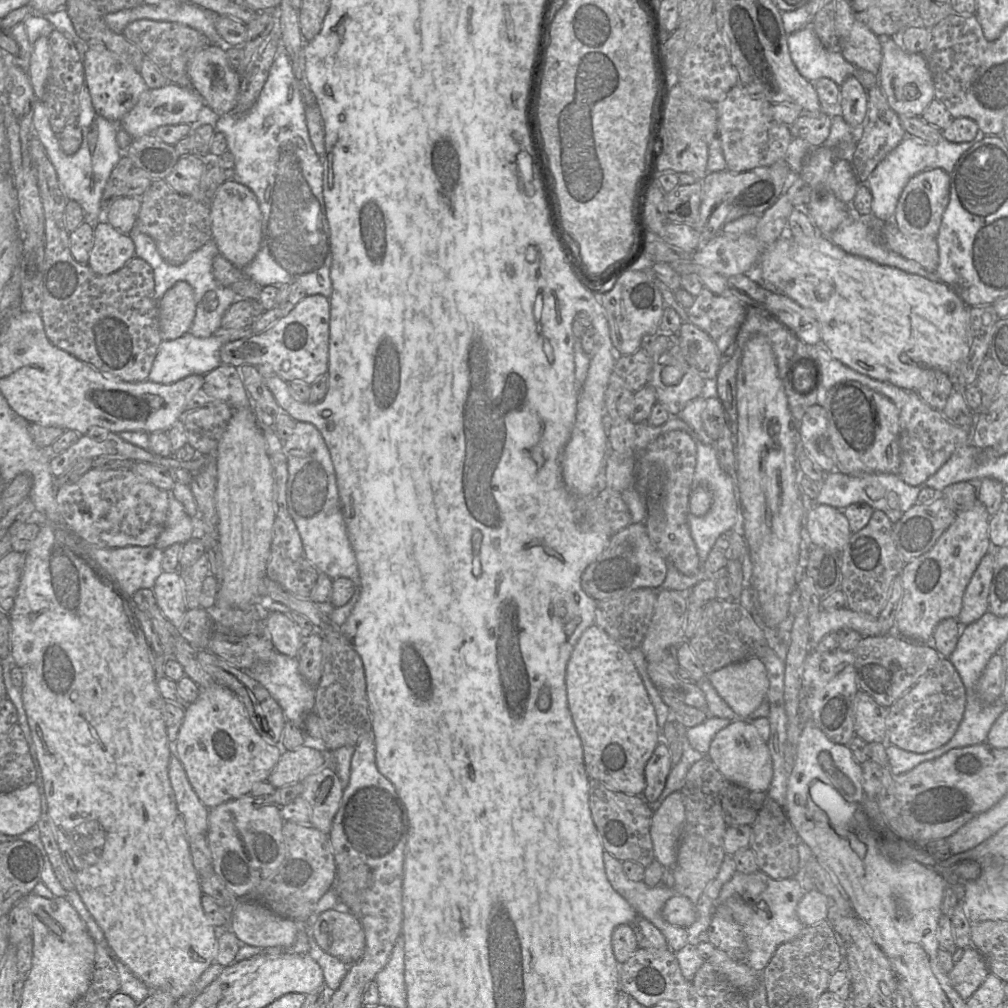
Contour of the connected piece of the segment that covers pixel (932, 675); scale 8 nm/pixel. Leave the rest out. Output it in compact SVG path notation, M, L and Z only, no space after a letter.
M949 658L940 661L926 672L906 693L888 708L886 717L886 743L916 753L934 750L946 744L956 733L964 715L967 695L964 683Z

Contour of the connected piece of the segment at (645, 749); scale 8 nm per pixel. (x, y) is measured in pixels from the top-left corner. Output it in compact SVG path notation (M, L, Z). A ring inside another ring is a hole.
M593 624L589 626L578 638L574 644L570 655L568 657L565 669L565 684L566 684L566 696L567 696L567 706L569 708L571 718L576 729L576 733L579 738L583 768L587 776L588 784L588 805L589 805L589 781L598 781L606 785L607 787L621 792L630 796L641 796L646 787L645 781L645 767L652 756L657 744L660 741L665 741L662 739L662 734L657 723L657 717L655 713L654 706L649 698L647 690L643 684L643 681L630 657L629 651L621 646L617 641L612 639L602 628L598 625Z

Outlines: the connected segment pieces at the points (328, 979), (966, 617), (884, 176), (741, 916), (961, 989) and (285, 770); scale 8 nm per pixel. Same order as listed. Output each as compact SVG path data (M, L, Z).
M313 918L307 919L304 923L300 923L300 926L306 926L309 940L308 955L322 968L325 988L328 992L335 991L346 975L349 965L326 953L319 947L313 936Z
M995 549L983 556L963 595L963 604L958 621L969 625L981 618L989 609L989 595L992 583Z
M906 136L874 169L866 184L872 194L872 214L881 221L892 221L899 197L908 181L916 174L933 168L940 168L949 175L964 152L974 142L953 143L942 138L937 144L930 145L915 136Z
M758 870L751 874L736 872L726 882L716 904L728 907L744 935L748 948L746 963L761 973L781 944L796 937L804 928L797 915L797 905L806 892L797 878L774 880Z
M973 946L964 949L962 959L948 973L950 983L960 997L967 1001L990 973L984 956Z
M317 744L302 745L295 750L282 750L279 761L267 781L276 789L301 783L325 765L327 765L327 759Z

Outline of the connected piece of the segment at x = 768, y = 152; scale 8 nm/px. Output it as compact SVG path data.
M739 84L731 88L723 99L715 103L717 137L721 143L726 170L740 173L771 166L785 159L792 136L789 126L777 123L771 118L771 104L775 103L751 96Z

